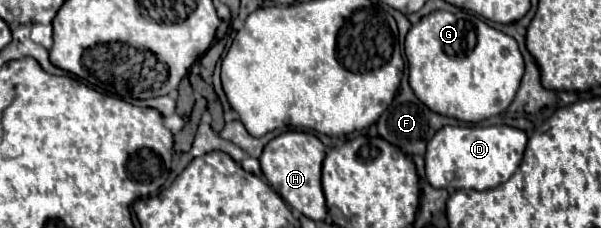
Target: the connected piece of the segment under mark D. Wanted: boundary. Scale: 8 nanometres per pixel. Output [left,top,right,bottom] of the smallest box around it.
[425,125,527,189]

